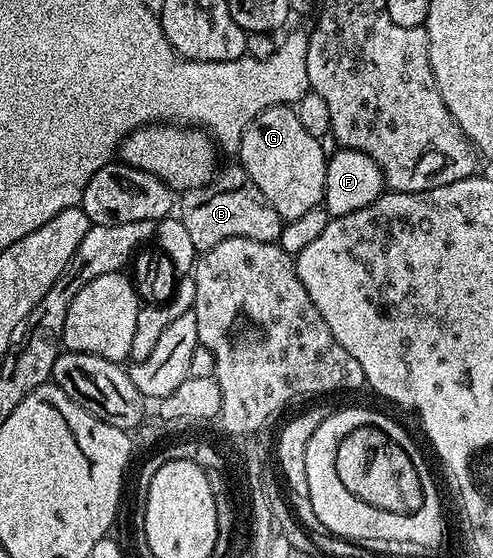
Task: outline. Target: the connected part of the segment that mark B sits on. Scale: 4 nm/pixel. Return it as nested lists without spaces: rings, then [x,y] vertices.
[[[232,163],[219,170],[216,176],[203,189],[194,189],[183,194],[178,201],[178,216],[186,227],[191,241],[197,251],[210,247],[218,247],[226,239],[254,239],[255,241],[279,242],[280,232],[286,229],[278,211],[270,207],[270,199],[262,195],[258,187],[246,175],[246,171],[239,164]]]

